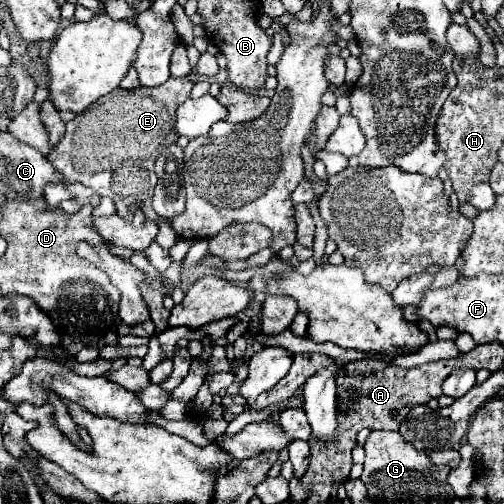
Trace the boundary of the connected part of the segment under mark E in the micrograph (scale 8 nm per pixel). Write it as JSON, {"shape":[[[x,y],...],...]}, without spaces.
{"shape":[[[170,77],[160,87],[136,87],[114,89],[108,95],[92,103],[84,113],[78,113],[66,123],[66,135],[52,149],[46,159],[62,175],[60,183],[48,183],[44,187],[44,201],[48,209],[54,209],[64,199],[74,199],[66,185],[82,183],[94,189],[100,197],[111,198],[117,214],[132,221],[131,205],[153,196],[156,185],[156,155],[166,151],[170,141],[176,141],[174,131],[176,107],[188,99],[192,81],[188,77]]]}

